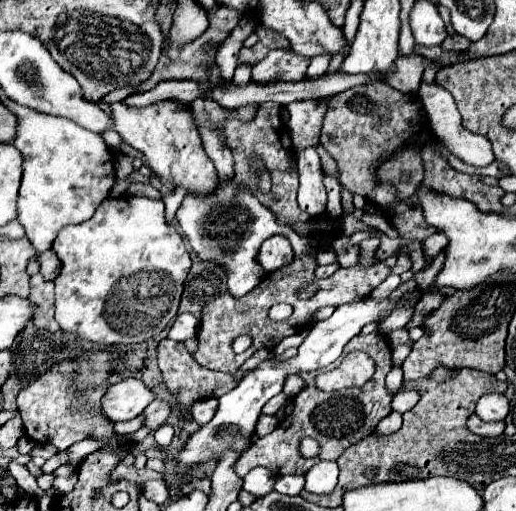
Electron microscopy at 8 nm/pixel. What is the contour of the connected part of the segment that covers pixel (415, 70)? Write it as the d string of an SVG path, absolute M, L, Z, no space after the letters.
M399 59L397 71L393 73L393 79L389 79L389 85L405 95L413 95L415 89L421 83L421 75L425 71L425 63L431 63L429 59Z

